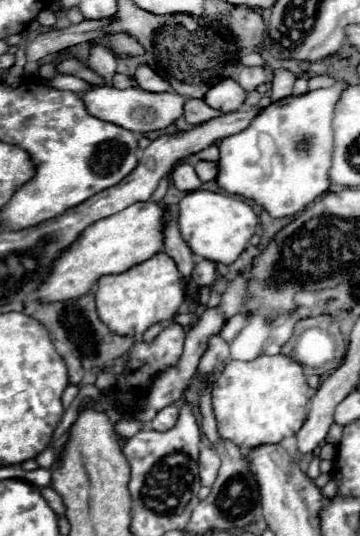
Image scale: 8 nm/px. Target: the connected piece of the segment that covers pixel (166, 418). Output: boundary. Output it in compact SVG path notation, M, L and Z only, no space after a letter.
M169 405L169 407L161 409L155 415L155 419L149 423L149 427L155 429L155 431L167 431L167 429L171 429L175 425L177 419L179 419L179 407L177 405Z

